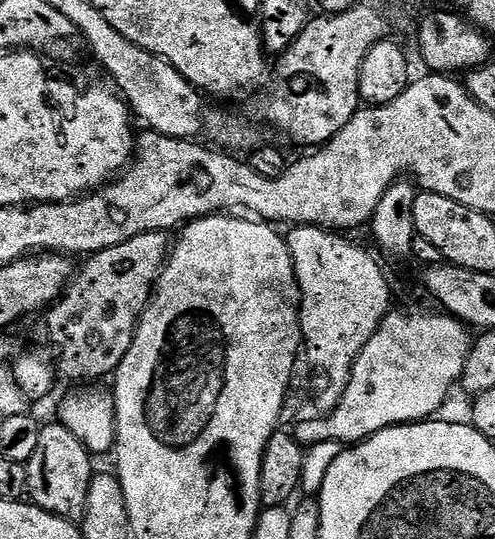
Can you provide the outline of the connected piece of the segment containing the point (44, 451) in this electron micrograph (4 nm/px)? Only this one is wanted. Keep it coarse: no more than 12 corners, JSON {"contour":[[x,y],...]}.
{"contour":[[59,423],[42,425],[26,465],[29,500],[81,518],[92,454]]}

